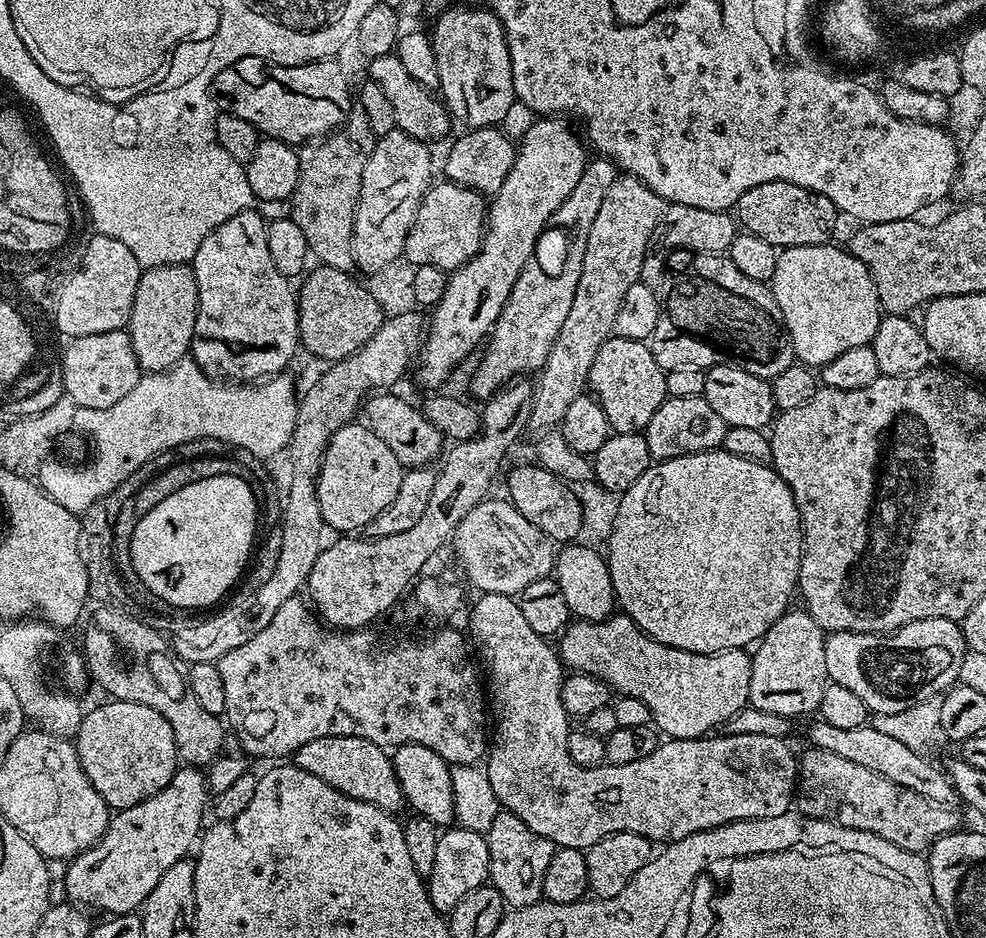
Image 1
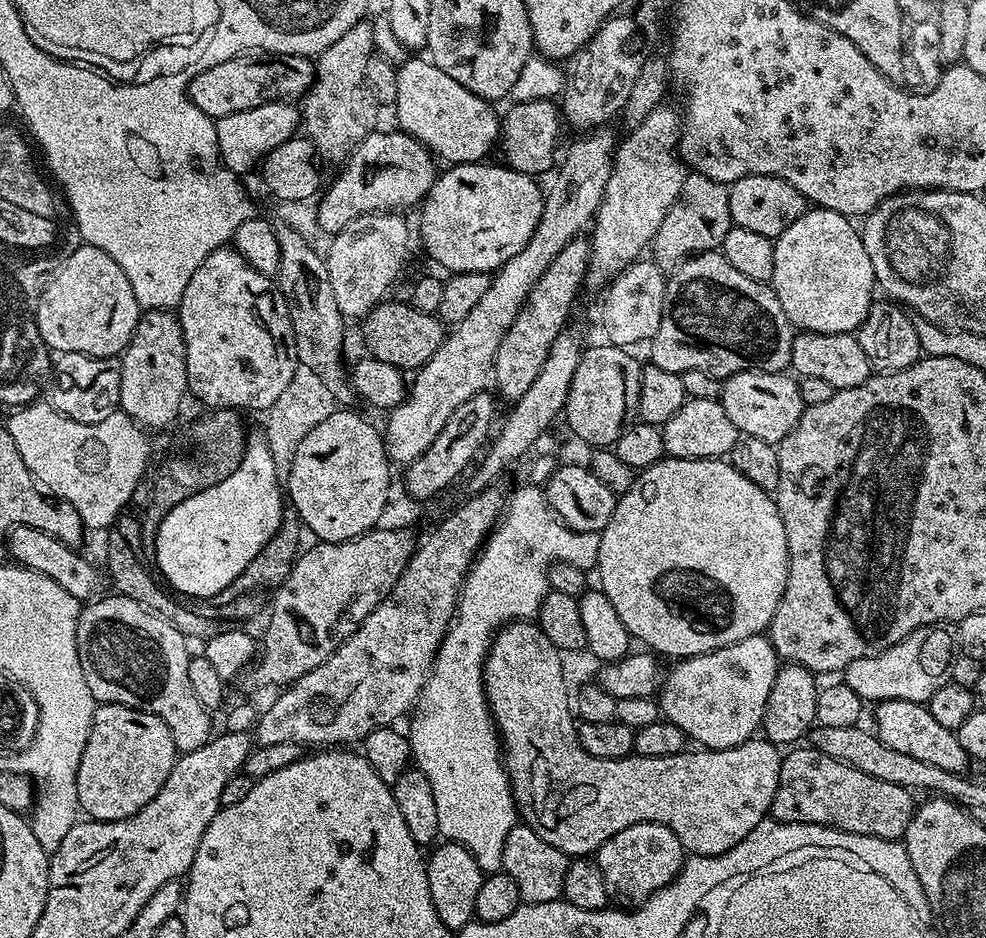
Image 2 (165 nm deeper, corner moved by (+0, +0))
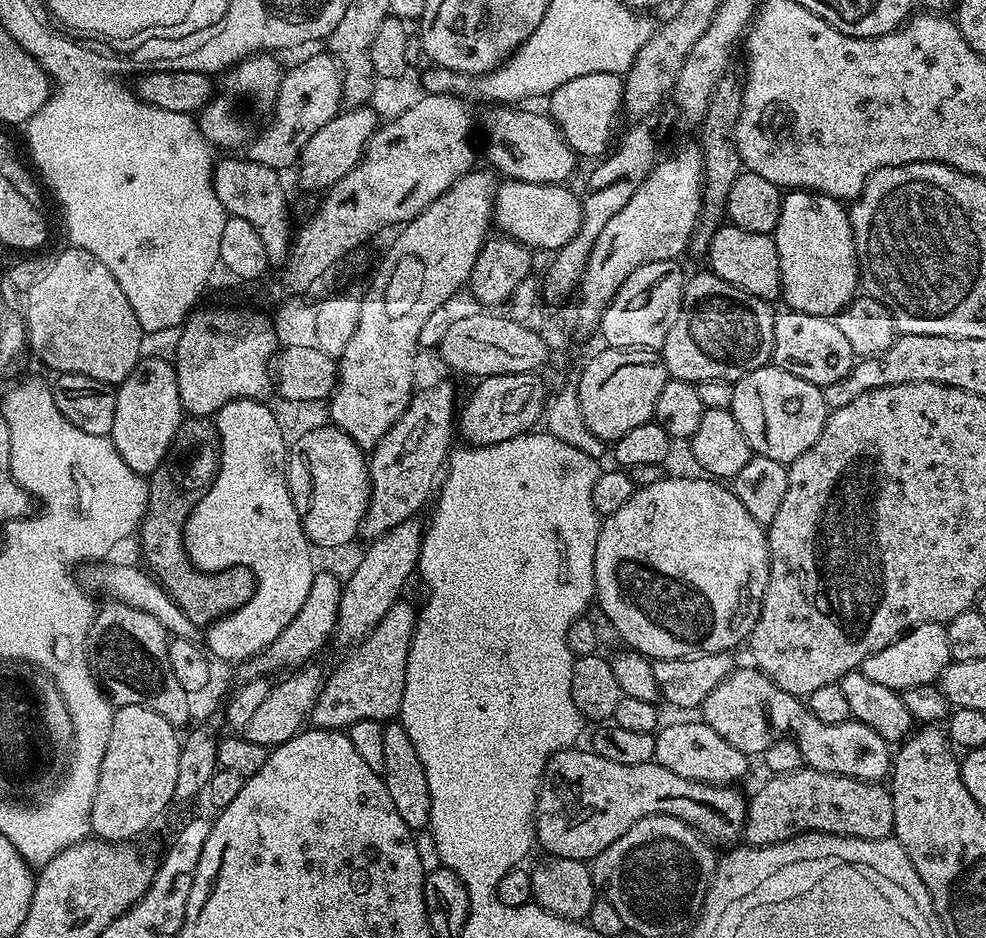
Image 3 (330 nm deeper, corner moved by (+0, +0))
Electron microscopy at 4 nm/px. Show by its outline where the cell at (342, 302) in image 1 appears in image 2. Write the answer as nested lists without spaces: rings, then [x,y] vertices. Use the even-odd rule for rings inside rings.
[[[381,302],[363,317],[364,344],[375,360],[390,362],[390,366],[401,370],[419,370],[444,345],[446,325],[431,312],[423,312],[412,307],[411,303],[388,304]]]

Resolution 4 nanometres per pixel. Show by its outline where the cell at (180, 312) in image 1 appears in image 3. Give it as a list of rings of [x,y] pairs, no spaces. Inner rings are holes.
[[[152,356],[149,360],[147,357],[141,359],[136,369],[116,388],[114,426],[110,438],[118,454],[122,454],[122,462],[126,462],[130,470],[150,474],[166,458],[174,434],[185,416],[178,394],[175,363],[160,356]]]

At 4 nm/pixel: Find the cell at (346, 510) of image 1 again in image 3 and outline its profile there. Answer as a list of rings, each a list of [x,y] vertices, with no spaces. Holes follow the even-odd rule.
[[[323,426],[311,430],[298,441],[290,445],[286,461],[288,489],[294,506],[300,515],[304,533],[308,535],[309,545],[320,548],[340,548],[351,542],[360,532],[360,523],[368,513],[368,503],[372,493],[370,464],[366,459],[365,449],[360,448],[350,434],[335,426]]]

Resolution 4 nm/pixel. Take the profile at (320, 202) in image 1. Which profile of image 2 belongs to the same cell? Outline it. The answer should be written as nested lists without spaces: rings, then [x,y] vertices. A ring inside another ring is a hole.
[[[361,22],[350,26],[334,46],[315,57],[316,78],[302,100],[302,128],[315,146],[317,157],[328,159],[332,164],[347,161],[352,151],[371,132],[377,131],[378,105],[366,78],[368,58],[373,52],[372,25]]]

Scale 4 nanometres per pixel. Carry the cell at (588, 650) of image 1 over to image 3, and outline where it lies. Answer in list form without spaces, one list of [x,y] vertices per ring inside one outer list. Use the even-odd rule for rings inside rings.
[[[755,666],[747,667],[737,667],[727,680],[714,686],[714,690],[710,690],[710,698],[706,698],[702,706],[704,723],[718,730],[730,746],[742,750],[749,758],[755,758],[775,740],[785,739],[791,734],[800,747],[805,765],[814,770],[873,782],[883,781],[889,775],[889,741],[870,730],[870,726],[853,719],[837,724],[818,722],[818,718],[814,718],[814,714],[797,697],[779,688],[765,672]]]

